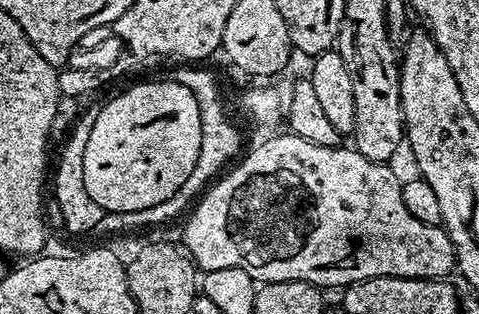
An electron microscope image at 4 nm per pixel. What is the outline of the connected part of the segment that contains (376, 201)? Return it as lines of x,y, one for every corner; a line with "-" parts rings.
294,134
286,135
271,136
264,144
257,145
251,153
248,151
230,171
220,175
198,197
197,203
190,209
189,215
186,217
186,220
188,219
187,225
183,228
181,244
187,255
195,261
196,265
204,273
209,273
213,270
240,268
245,270
257,282
272,284
273,282
285,282
286,280
300,280
301,282
309,282
316,285
323,290
328,290
327,288
339,290
346,285
356,284
369,278
381,278
382,276
417,278
420,276
422,280
437,280
450,277
450,272
454,273
456,271
455,247
449,238
446,228
439,224
423,224
417,218
413,218
413,214
409,214
409,210
405,210
403,184
401,180
395,177
395,172
391,169
392,165
390,163
365,158
365,154
356,152
354,147
351,146
347,146
347,148
345,146
331,148
325,145
318,145
317,142
307,141
305,138

